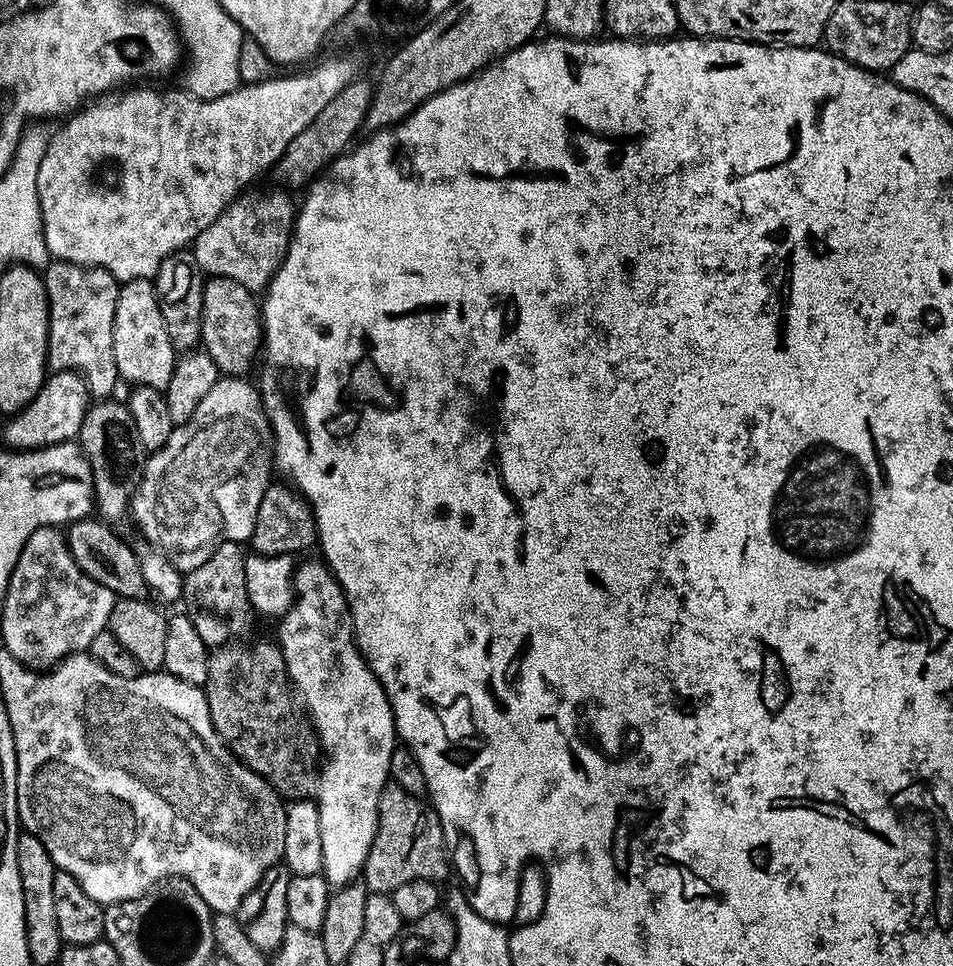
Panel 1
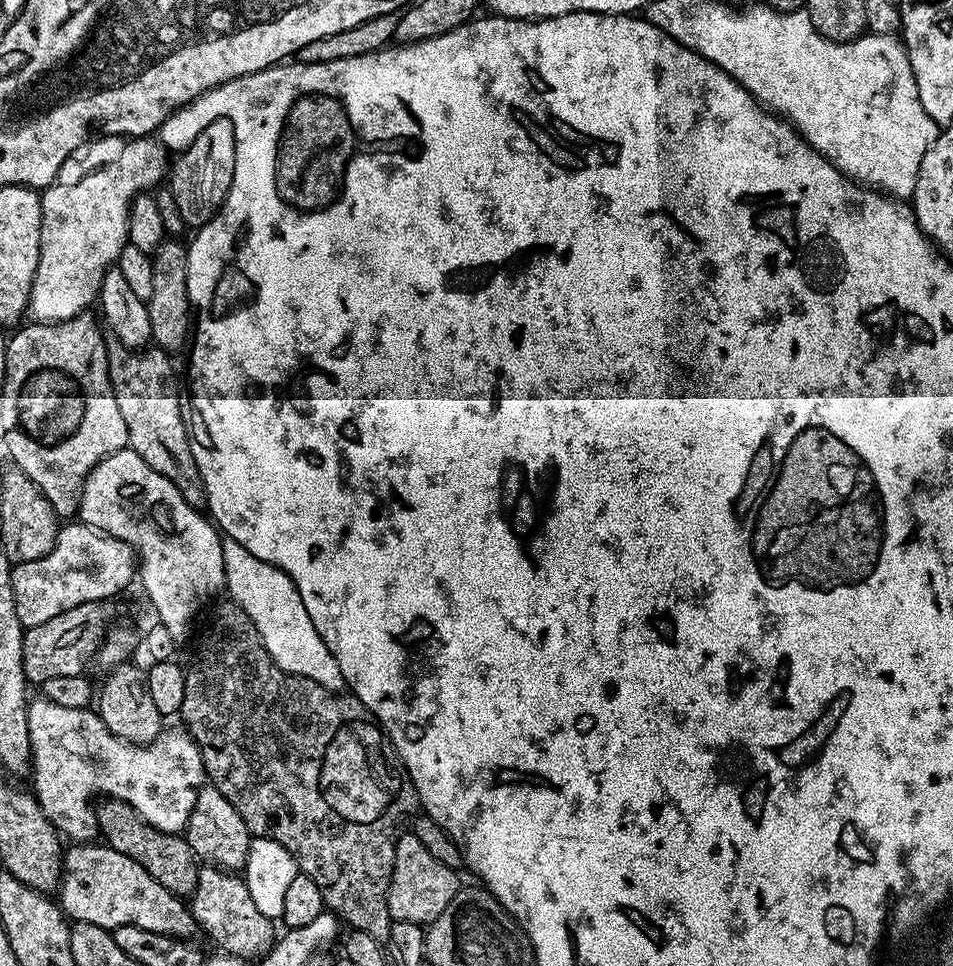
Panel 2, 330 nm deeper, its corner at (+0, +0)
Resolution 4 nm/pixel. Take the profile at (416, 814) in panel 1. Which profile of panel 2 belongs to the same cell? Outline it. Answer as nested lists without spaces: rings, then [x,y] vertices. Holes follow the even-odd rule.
[[[410,830],[398,838],[394,850],[394,866],[392,877],[388,883],[388,909],[393,920],[414,922],[425,926],[432,923],[450,906],[457,892],[461,891],[462,883],[457,869],[438,862],[438,858],[430,855],[430,850],[418,842],[418,838]]]

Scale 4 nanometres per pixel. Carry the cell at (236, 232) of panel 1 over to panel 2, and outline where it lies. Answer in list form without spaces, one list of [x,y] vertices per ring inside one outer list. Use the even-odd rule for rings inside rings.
[[[216,116],[205,123],[202,134],[175,157],[170,168],[170,187],[174,202],[178,202],[178,214],[182,214],[189,229],[198,230],[209,224],[224,205],[230,182],[234,178],[234,126],[225,116]]]

